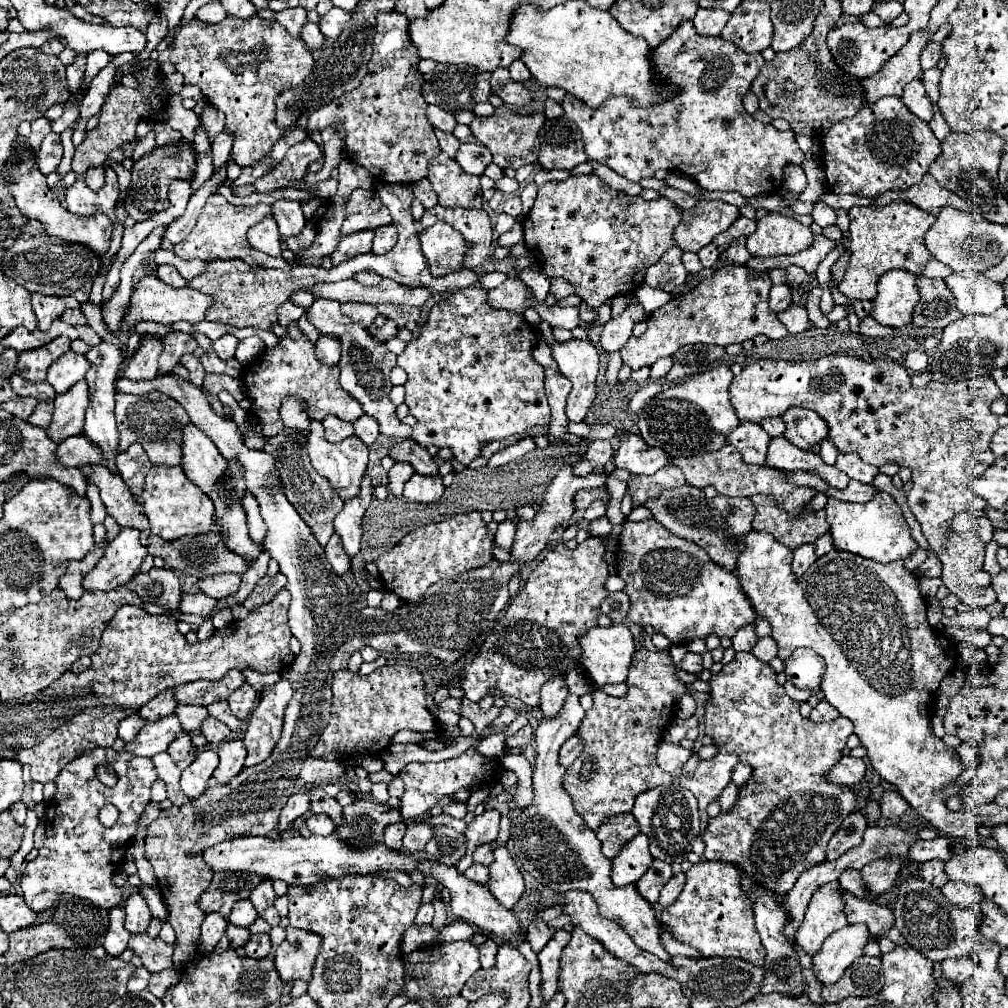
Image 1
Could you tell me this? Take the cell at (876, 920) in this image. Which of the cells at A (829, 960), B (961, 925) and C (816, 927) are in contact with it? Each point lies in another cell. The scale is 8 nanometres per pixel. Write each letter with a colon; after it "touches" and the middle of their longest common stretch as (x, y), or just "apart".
A: touches (861, 923)
B: touches (893, 915)
C: touches (844, 907)

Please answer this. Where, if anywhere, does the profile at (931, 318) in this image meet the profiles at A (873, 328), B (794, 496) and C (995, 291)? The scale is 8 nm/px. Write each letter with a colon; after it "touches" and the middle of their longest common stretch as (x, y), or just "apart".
A: apart
B: apart
C: touches (953, 296)

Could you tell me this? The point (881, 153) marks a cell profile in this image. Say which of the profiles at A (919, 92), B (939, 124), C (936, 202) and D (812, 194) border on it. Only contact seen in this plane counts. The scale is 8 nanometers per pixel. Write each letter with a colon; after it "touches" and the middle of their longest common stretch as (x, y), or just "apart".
A: touches (912, 113)
B: touches (934, 133)
C: touches (901, 189)
D: touches (824, 172)

